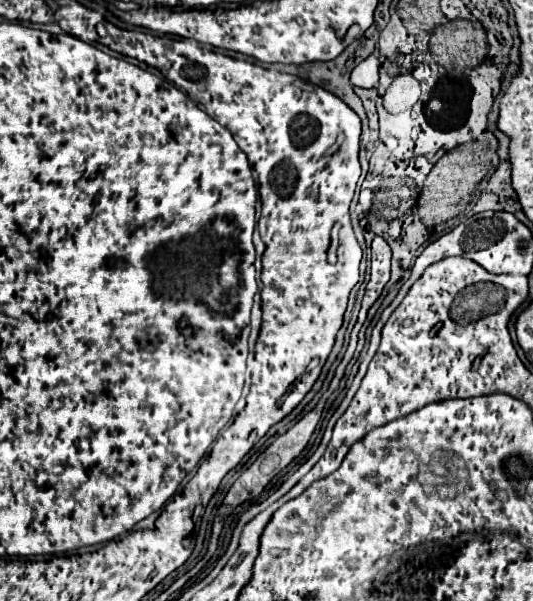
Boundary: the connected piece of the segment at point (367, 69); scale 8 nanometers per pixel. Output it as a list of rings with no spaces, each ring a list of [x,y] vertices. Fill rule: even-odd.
[[[373,53],[371,57],[367,57],[363,63],[359,63],[353,69],[353,85],[355,87],[363,87],[363,89],[373,89],[379,83],[379,59],[377,53]]]

